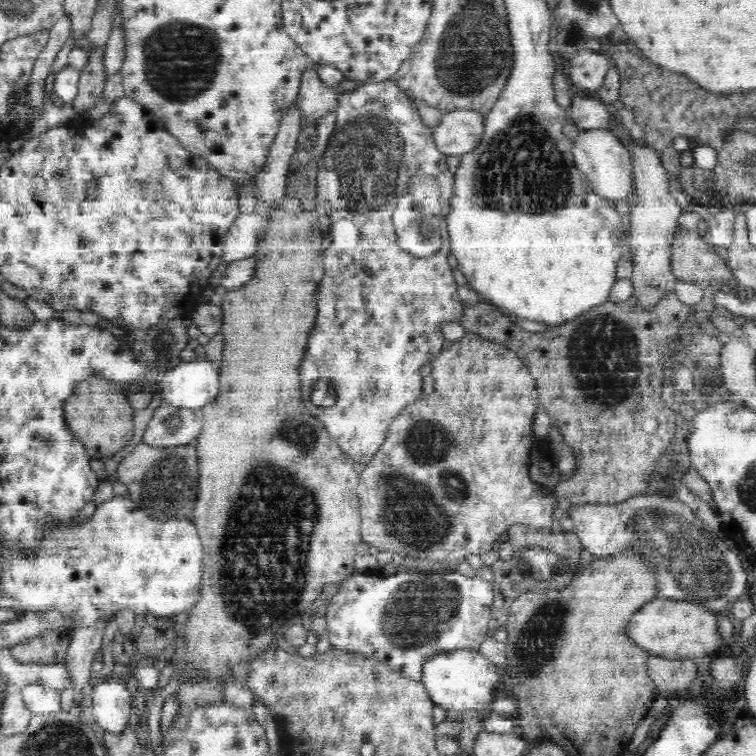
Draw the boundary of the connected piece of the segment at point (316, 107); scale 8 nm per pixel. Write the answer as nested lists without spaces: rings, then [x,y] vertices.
[[[309,60],[304,66],[300,80],[300,88],[295,100],[299,104],[299,109],[307,118],[315,121],[315,118],[322,116],[324,112],[335,110],[336,100],[339,93],[328,86],[317,73],[320,63]]]

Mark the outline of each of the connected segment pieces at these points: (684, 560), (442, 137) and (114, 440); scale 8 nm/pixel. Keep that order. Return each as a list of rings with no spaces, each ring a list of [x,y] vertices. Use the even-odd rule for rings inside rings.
[[[640,494],[617,503],[575,506],[569,510],[567,516],[572,518],[572,530],[581,540],[583,548],[594,557],[616,554],[618,550],[624,550],[626,544],[631,544],[631,548],[647,554],[647,558],[651,558],[659,568],[660,597],[699,602],[707,608],[721,613],[749,587],[748,570],[744,569],[744,562],[740,561],[740,553],[736,554],[736,550],[732,550],[732,546],[728,546],[728,542],[723,541],[722,536],[716,536],[711,530],[708,530],[702,519],[696,517],[690,507],[686,507],[678,499]]]
[[[460,109],[445,113],[442,124],[433,129],[436,144],[448,155],[472,152],[482,140],[485,115],[478,110]]]
[[[99,374],[88,375],[73,387],[64,410],[69,429],[93,459],[107,459],[114,455],[134,434],[135,408],[129,401],[123,382],[108,380]]]

